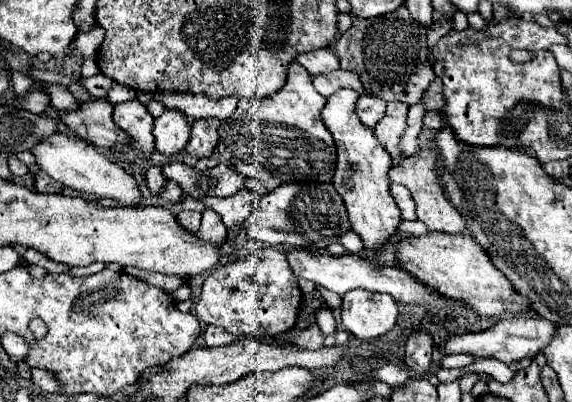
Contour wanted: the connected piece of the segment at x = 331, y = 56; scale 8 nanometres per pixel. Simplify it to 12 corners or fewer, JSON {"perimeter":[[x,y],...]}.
{"perimeter":[[330,48],[296,58],[310,74],[340,68]]}

